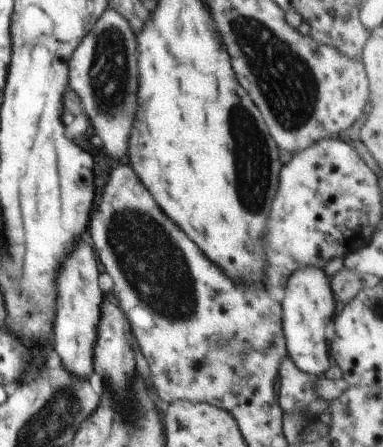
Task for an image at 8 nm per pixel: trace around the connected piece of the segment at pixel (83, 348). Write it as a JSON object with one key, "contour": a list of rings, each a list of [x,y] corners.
{"contour":[[[88,238],[82,241],[85,243],[77,243],[73,255],[59,267],[59,279],[57,279],[59,297],[56,299],[52,345],[64,368],[71,375],[79,379],[89,379],[93,375],[93,345],[97,341],[97,323],[104,297],[99,288],[99,269],[95,253]]]}

